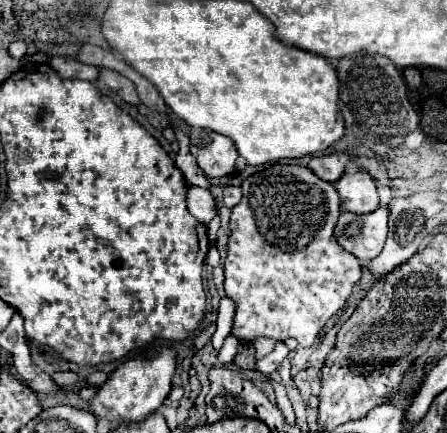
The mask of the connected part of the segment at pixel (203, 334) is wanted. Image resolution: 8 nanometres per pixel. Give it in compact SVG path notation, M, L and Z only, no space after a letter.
M216 323L209 324L209 327L206 327L203 331L200 332L199 336L197 335L193 341L193 347L196 352L200 351L203 346L209 343L213 333L216 330Z

